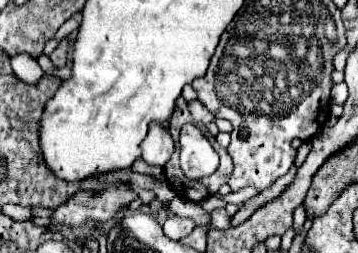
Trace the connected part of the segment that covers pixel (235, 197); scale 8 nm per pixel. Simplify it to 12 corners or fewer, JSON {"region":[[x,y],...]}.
{"region":[[246,187],[238,192],[221,195],[214,194],[226,204],[240,205],[256,196],[258,191],[252,187]]}

